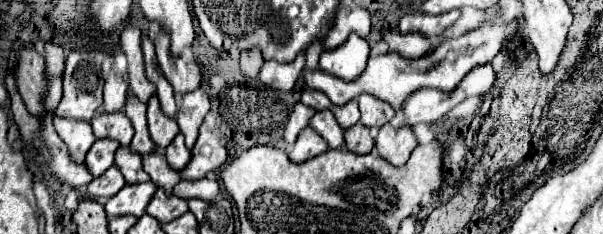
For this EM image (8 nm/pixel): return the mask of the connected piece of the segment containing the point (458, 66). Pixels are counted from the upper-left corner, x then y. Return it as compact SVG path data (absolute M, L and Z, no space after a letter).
M516 19L510 23L486 21L478 29L466 31L460 37L442 39L436 47L432 47L432 51L428 55L424 55L420 59L404 59L402 55L396 55L396 53L384 53L378 57L370 57L362 75L356 77L354 81L344 81L330 73L324 73L324 71L314 71L314 73L308 71L304 75L306 85L326 93L328 99L338 105L344 105L350 99L356 99L360 93L370 93L382 101L388 101L396 111L400 111L402 105L406 103L406 99L418 89L432 87L432 89L440 89L440 91L452 91L472 67L492 61L494 55L504 47L504 43L508 43L518 33L518 27L520 25Z

